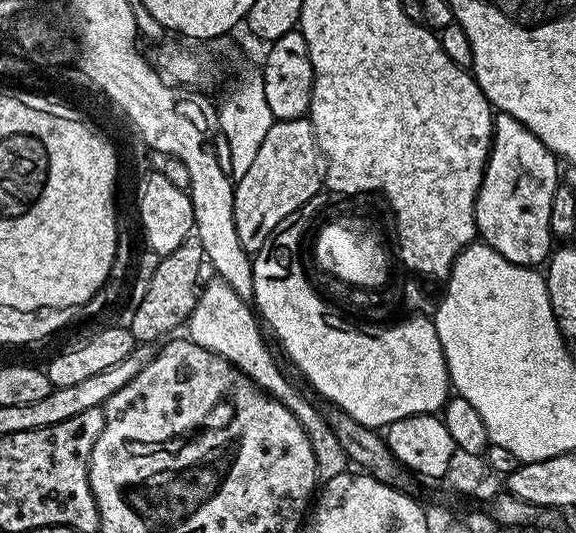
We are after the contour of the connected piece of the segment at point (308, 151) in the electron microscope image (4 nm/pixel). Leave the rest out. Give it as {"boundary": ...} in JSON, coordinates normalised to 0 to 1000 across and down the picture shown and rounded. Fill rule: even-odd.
{"boundary":[[[536,223],[477,225],[438,311],[406,349],[406,407],[417,462],[436,477],[450,473],[479,424],[517,398],[535,371],[554,366],[561,345],[552,268]]]}

